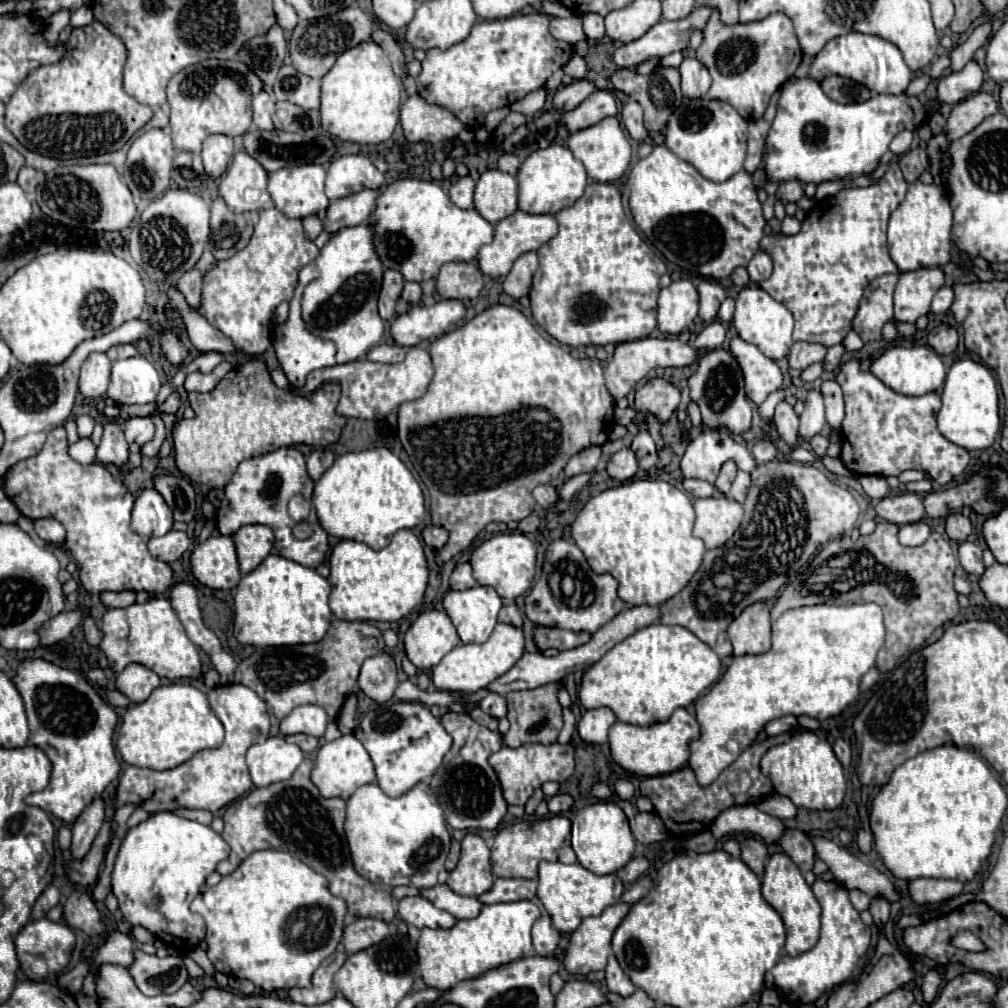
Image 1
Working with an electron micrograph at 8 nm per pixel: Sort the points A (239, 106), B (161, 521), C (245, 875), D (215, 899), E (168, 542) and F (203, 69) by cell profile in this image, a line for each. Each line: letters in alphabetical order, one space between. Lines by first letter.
A F
B
C D
E

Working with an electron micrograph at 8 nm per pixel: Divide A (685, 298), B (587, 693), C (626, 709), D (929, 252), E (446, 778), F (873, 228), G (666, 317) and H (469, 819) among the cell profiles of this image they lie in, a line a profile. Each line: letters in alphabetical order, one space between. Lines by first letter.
A G
B C
D
E H
F

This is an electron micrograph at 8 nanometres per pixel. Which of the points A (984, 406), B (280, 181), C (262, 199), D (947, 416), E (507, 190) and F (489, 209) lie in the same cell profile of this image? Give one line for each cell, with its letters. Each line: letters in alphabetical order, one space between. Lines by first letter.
A D
B
C
E F

